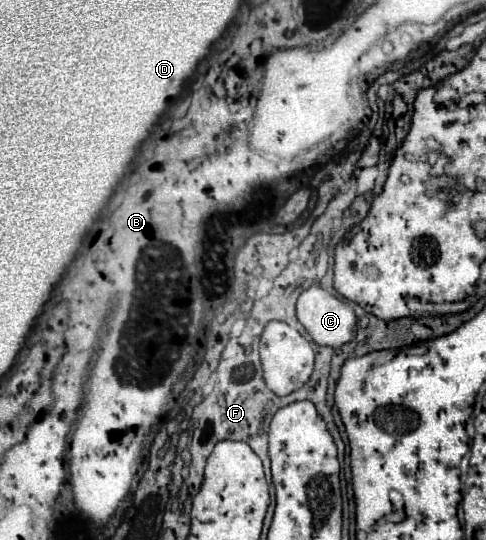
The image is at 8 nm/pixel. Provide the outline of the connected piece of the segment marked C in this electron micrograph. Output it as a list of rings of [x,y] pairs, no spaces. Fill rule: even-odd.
[[[311,286],[305,292],[301,292],[301,296],[297,298],[297,320],[305,326],[305,330],[311,334],[313,342],[319,346],[339,348],[343,344],[351,342],[357,332],[355,312],[345,302],[341,302],[339,298],[335,298],[327,290],[323,290],[321,286]]]

